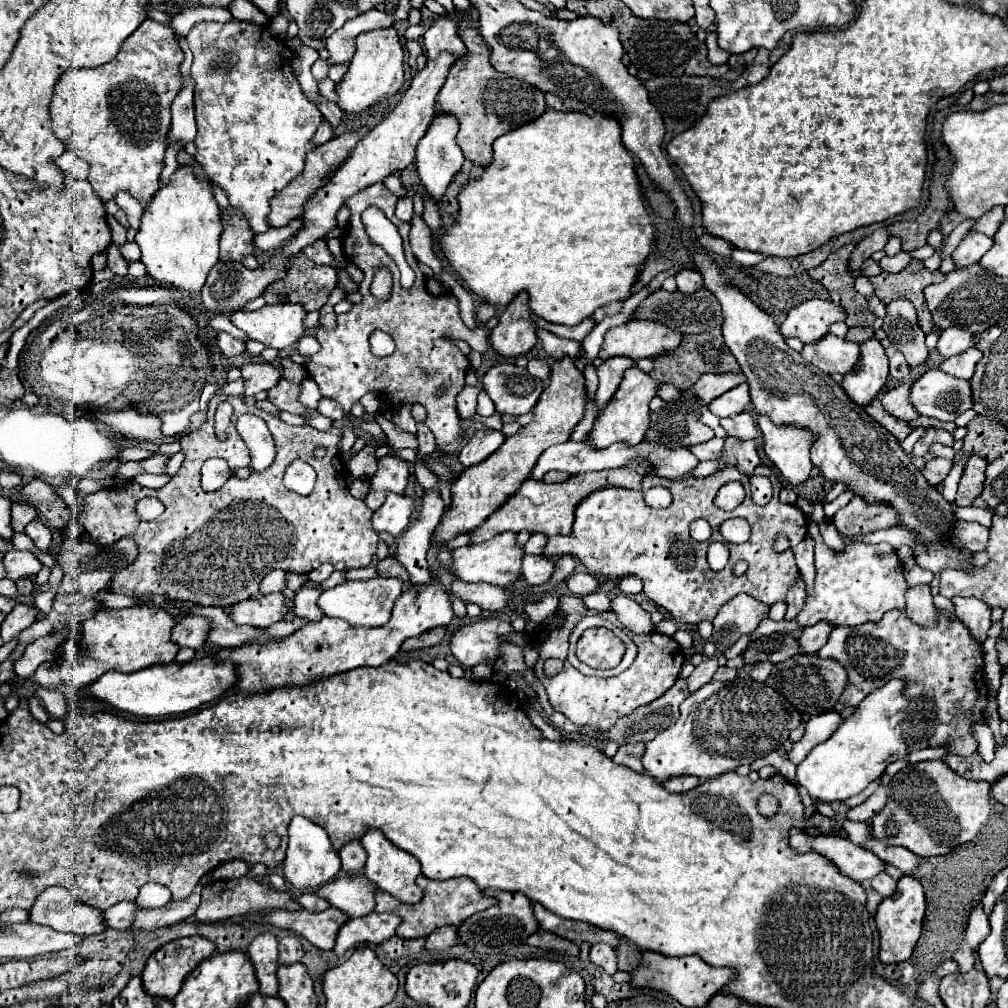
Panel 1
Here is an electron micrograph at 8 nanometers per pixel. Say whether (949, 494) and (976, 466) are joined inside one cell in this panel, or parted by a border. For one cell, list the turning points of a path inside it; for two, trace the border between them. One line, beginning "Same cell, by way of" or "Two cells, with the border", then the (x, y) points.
Two cells, with the border (955, 503), (956, 493), (958, 493), (958, 485), (960, 483), (962, 473), (964, 473), (966, 463), (968, 463), (968, 459), (970, 458), (970, 456)

